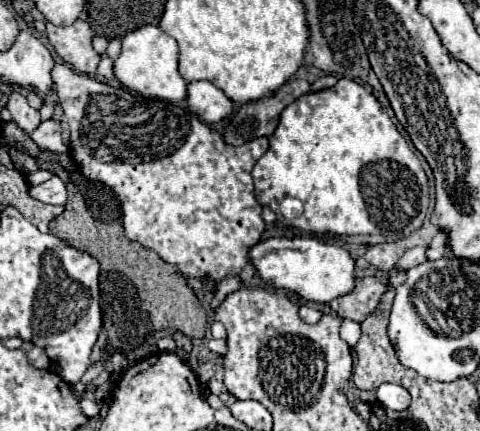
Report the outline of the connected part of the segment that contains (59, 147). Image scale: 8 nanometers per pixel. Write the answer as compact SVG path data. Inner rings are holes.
M55 120L41 122L39 128L33 130L29 136L31 136L31 140L33 140L41 150L49 150L49 152L53 152L53 154L63 154L63 152L67 152L65 142L61 140L61 126L59 126L59 122L55 122Z

